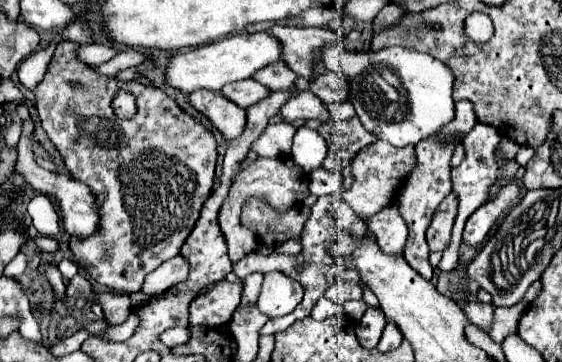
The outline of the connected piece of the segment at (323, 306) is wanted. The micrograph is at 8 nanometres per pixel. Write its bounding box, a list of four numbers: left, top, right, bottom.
[312,299,344,321]

